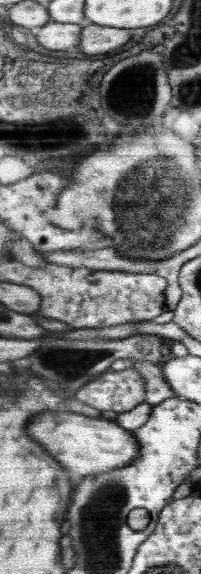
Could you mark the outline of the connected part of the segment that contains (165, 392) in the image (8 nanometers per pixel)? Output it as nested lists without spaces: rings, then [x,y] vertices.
[[[129,359],[127,362],[128,367],[135,368],[140,373],[140,377],[146,381],[145,403],[155,406],[166,399],[177,396],[167,379],[164,378],[160,366],[138,359]]]

